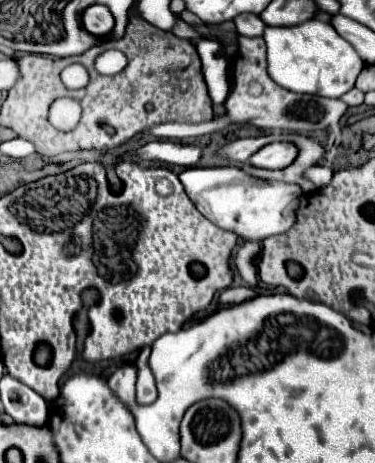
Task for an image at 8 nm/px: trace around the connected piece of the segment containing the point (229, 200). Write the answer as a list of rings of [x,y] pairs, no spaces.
[[[236,166],[222,168],[188,168],[180,174],[184,190],[194,206],[210,222],[224,230],[232,230],[248,242],[262,242],[268,236],[290,230],[296,222],[302,188],[298,184],[260,180]]]

